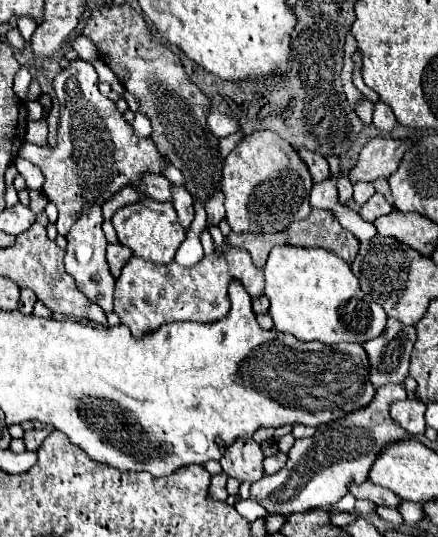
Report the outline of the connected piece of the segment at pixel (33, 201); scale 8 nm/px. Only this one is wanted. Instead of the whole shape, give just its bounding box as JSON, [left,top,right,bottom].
[28,191,48,215]

